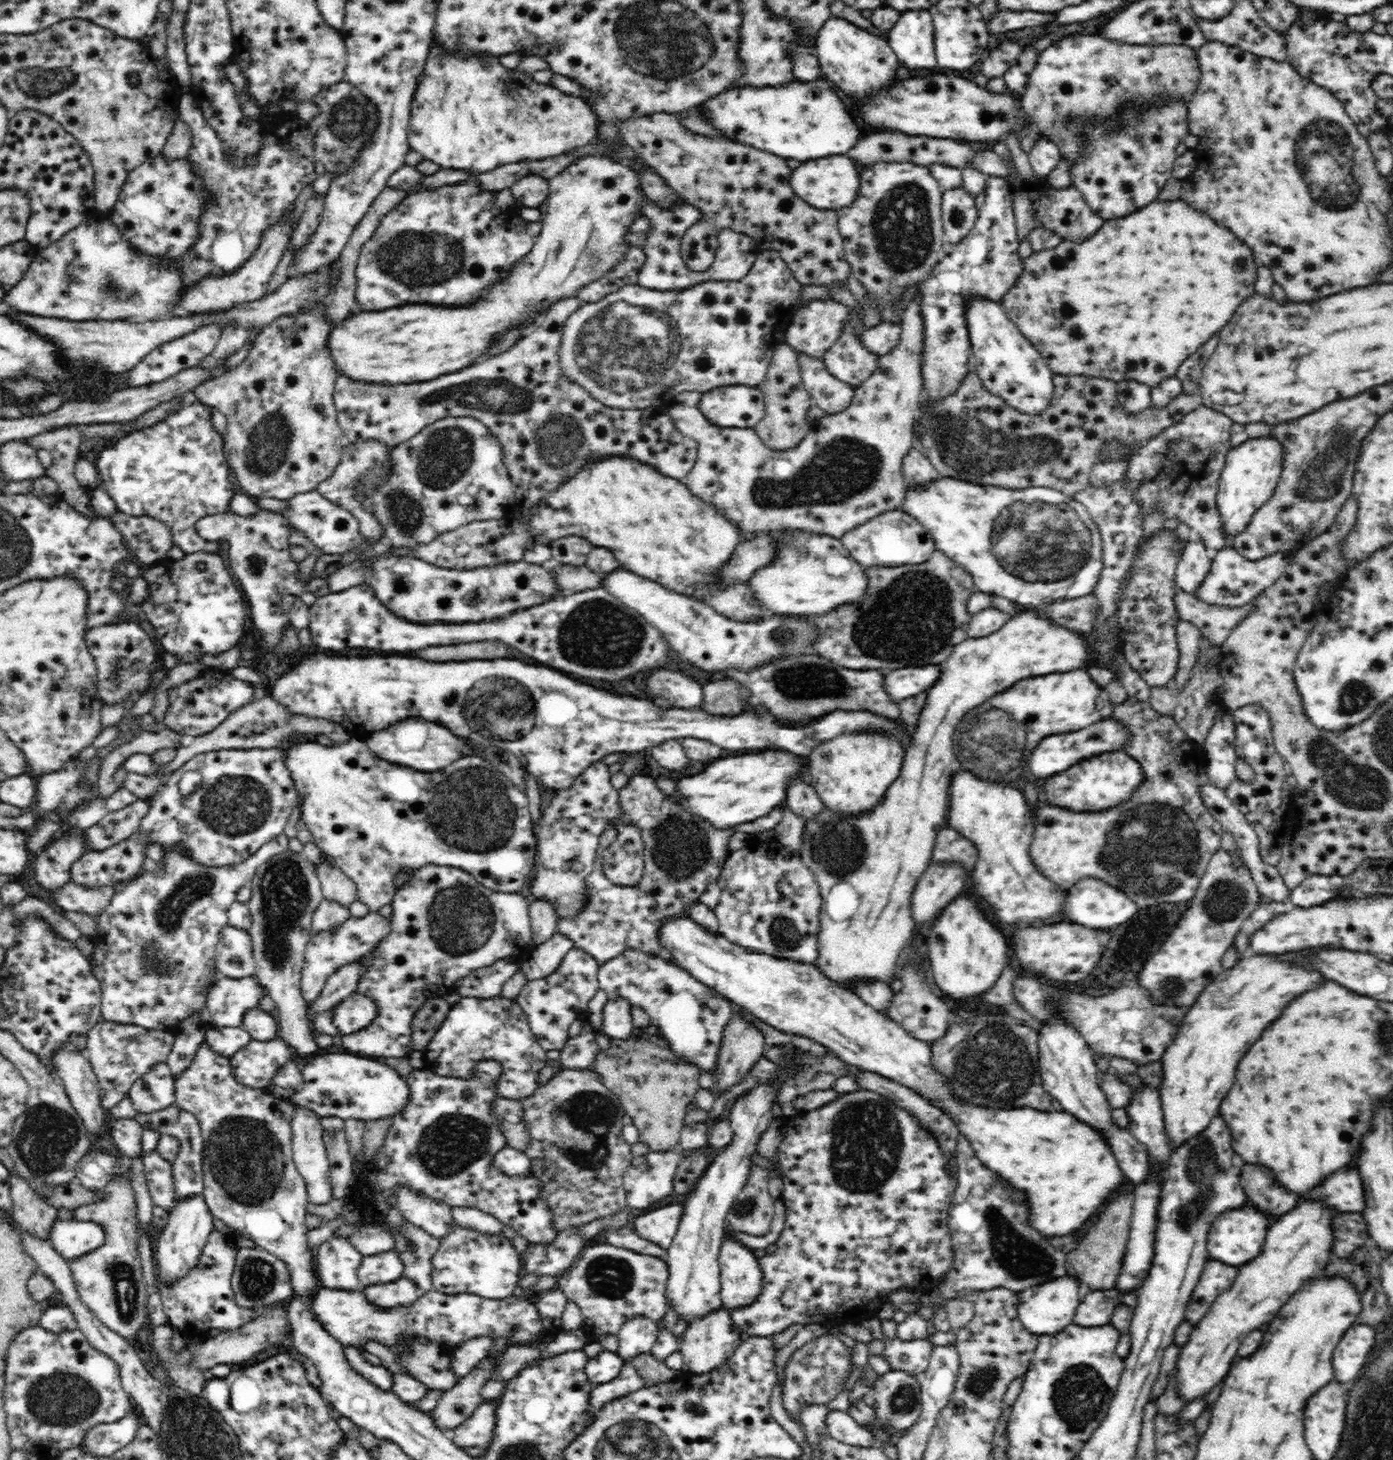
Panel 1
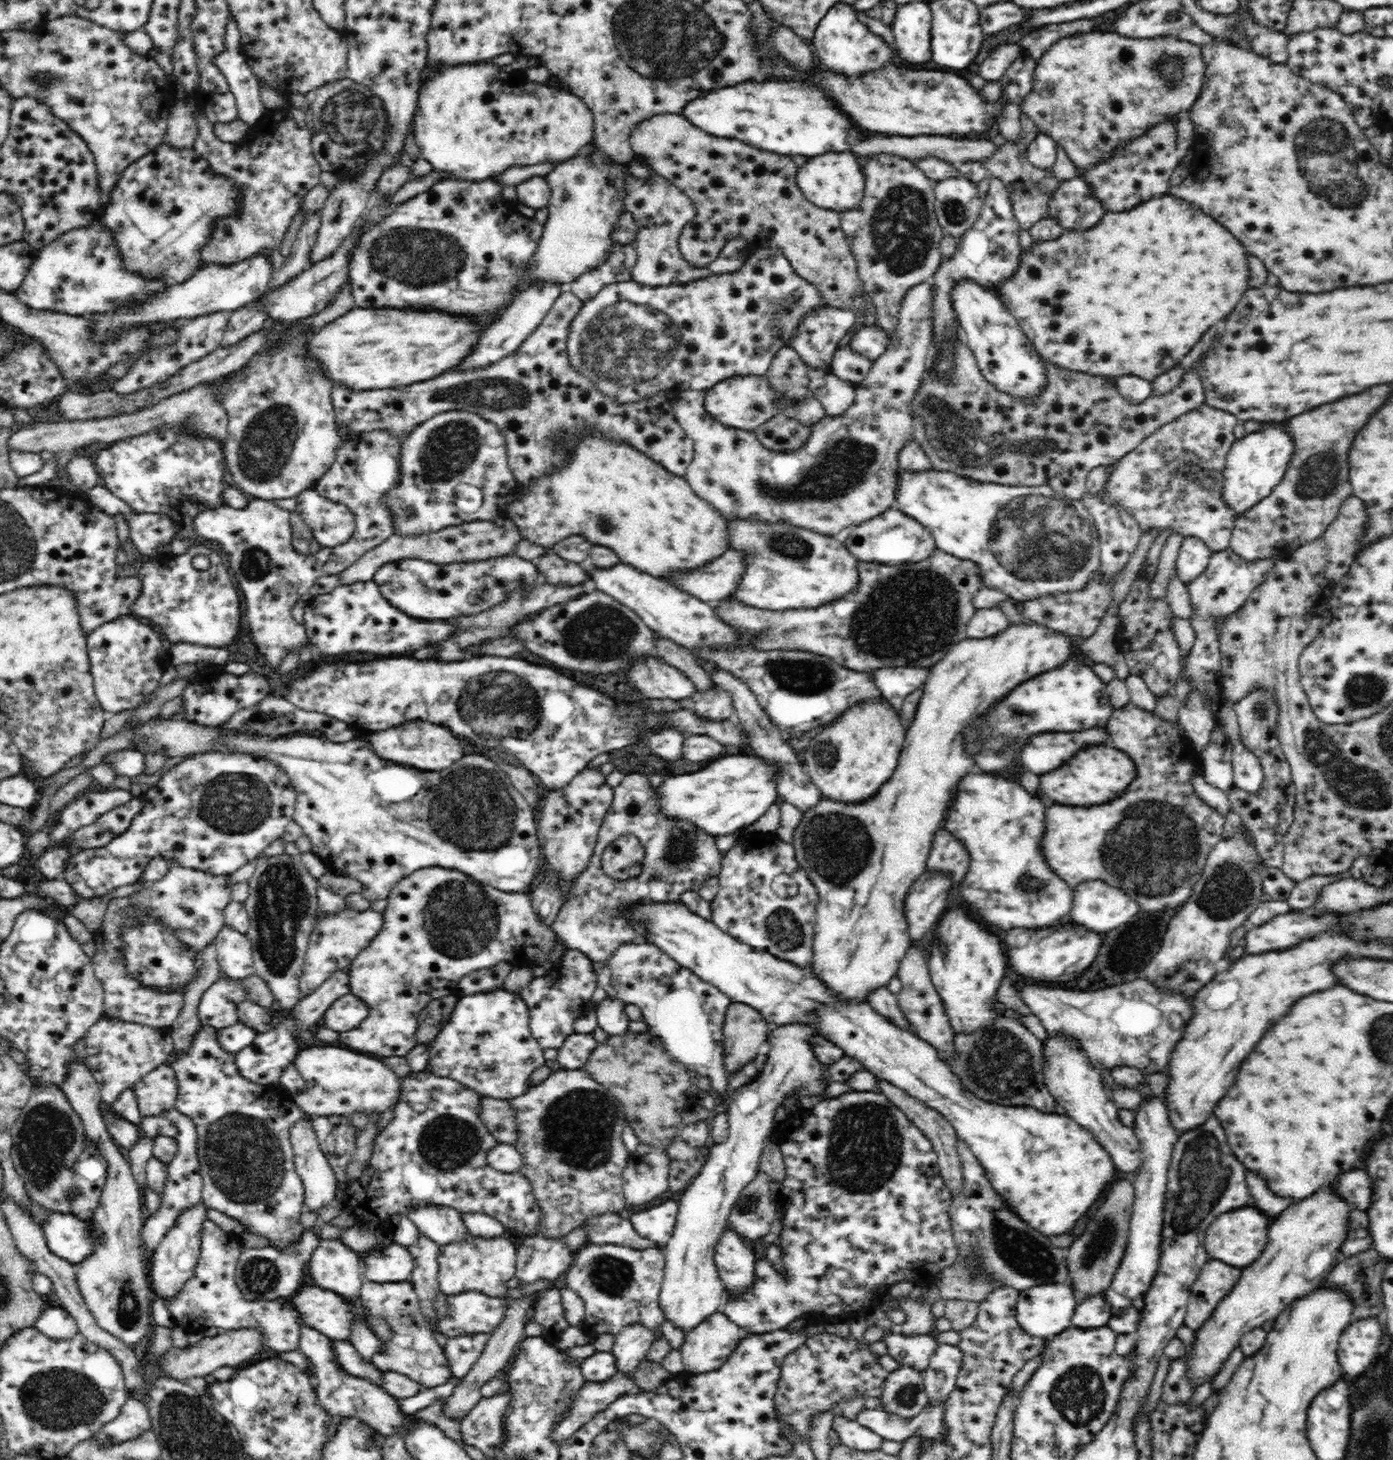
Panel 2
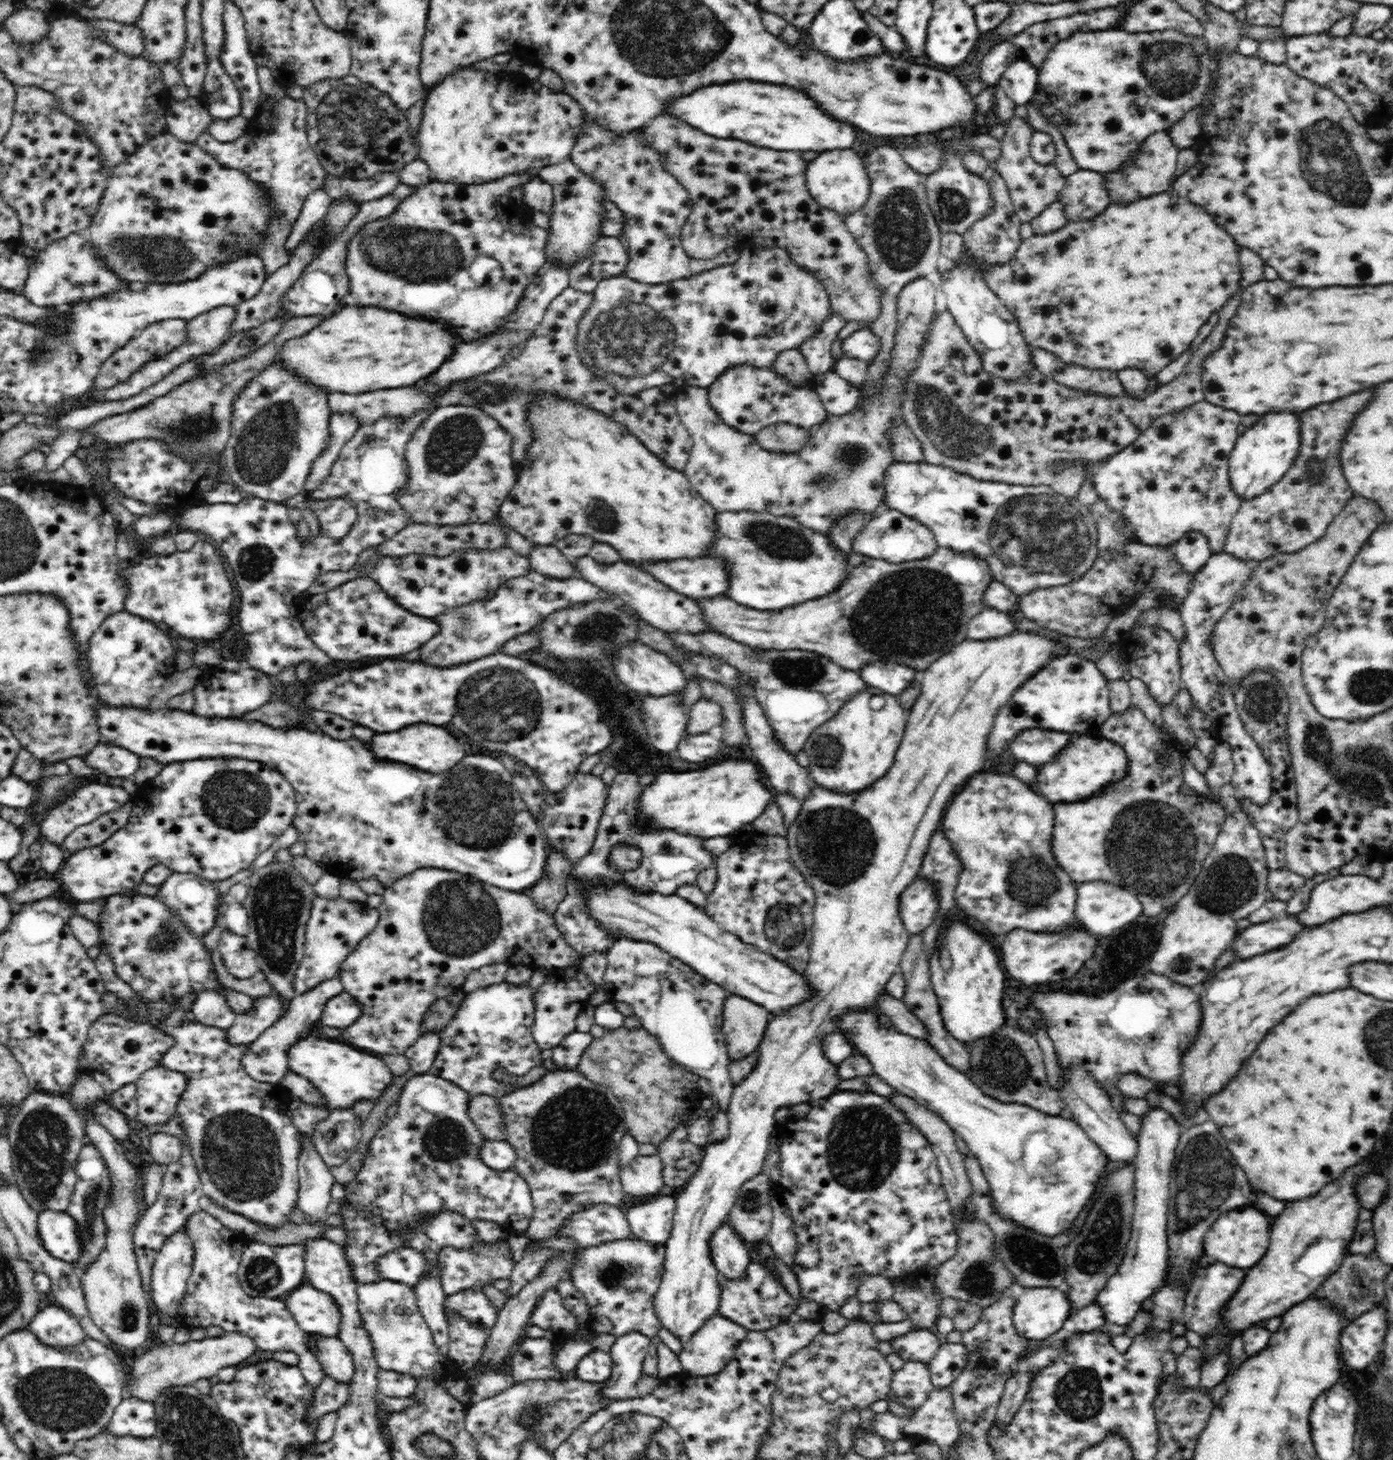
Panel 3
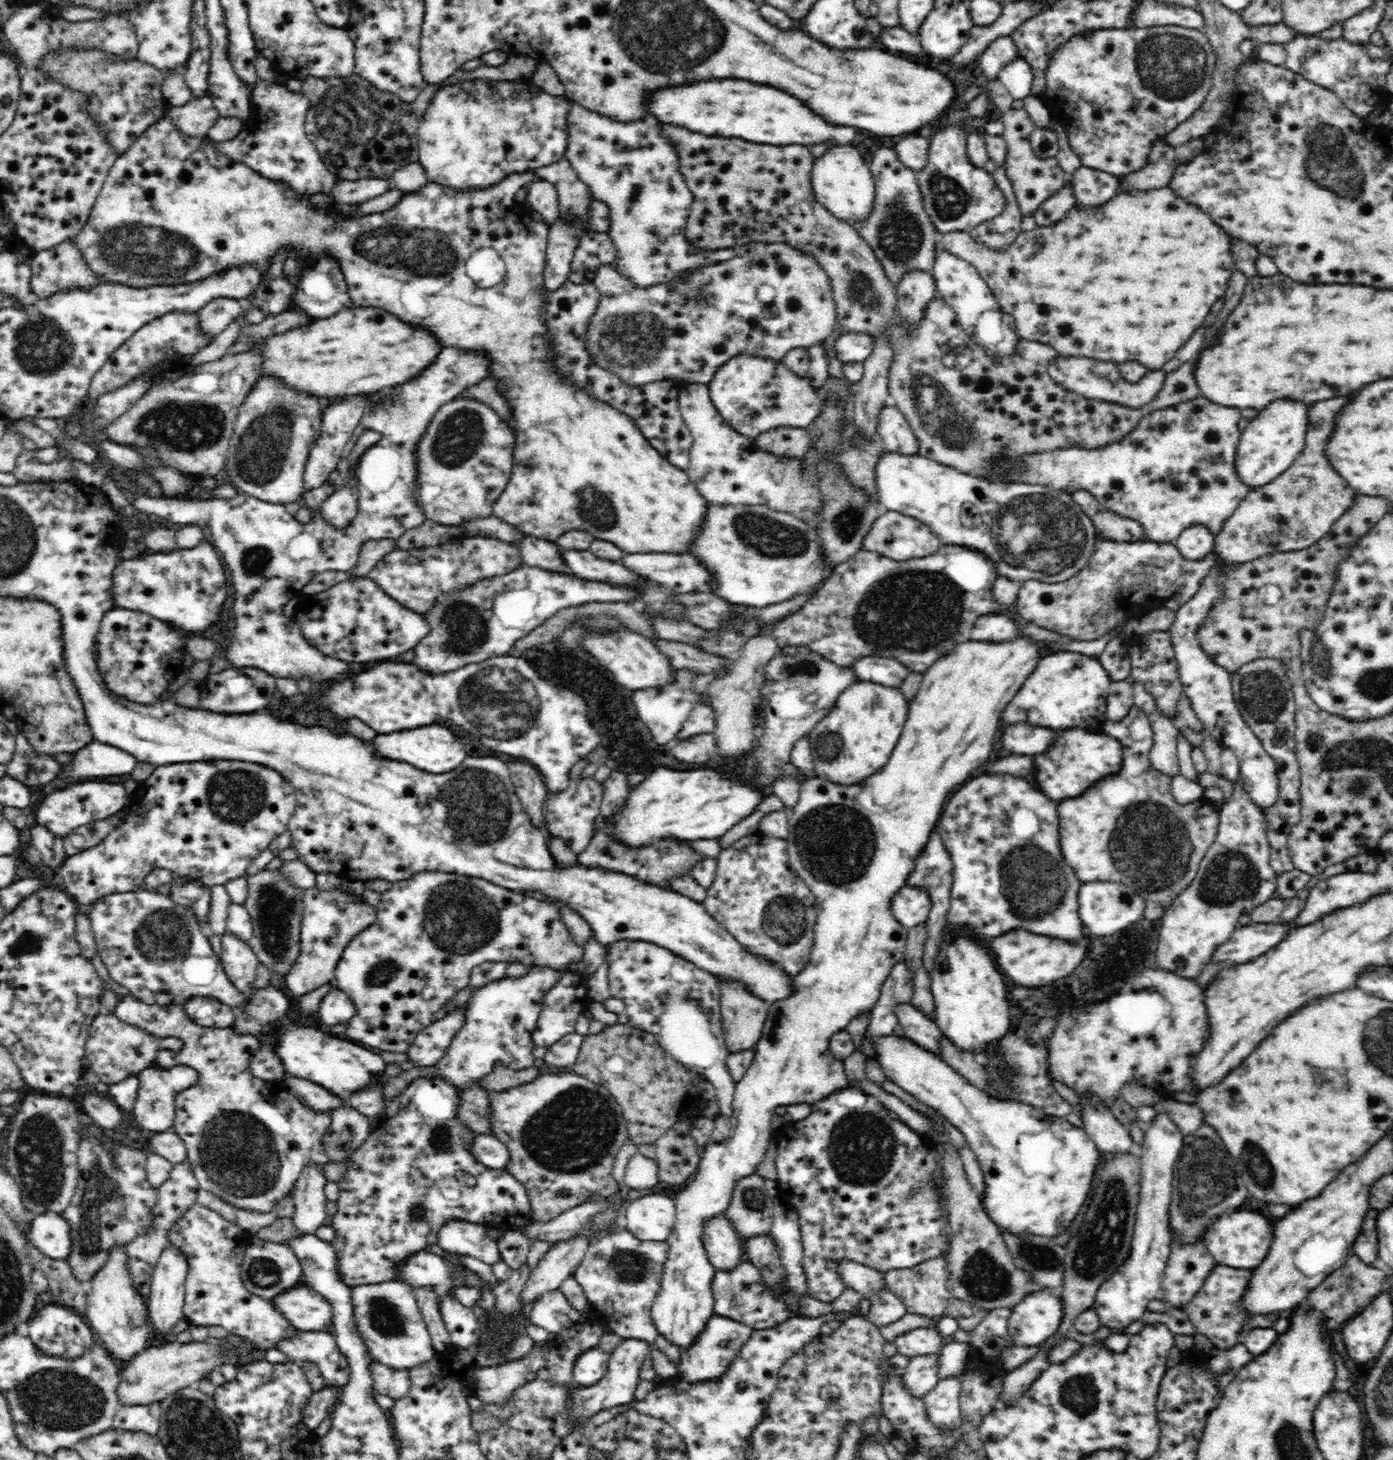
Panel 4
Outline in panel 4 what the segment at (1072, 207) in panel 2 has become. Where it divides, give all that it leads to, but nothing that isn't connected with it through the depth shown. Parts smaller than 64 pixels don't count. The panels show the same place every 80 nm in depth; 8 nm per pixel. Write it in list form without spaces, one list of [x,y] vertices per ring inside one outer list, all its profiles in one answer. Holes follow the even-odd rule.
[[[1081,166],[1070,174],[1070,187],[1074,195],[1074,207],[1099,208],[1118,193],[1116,175]]]

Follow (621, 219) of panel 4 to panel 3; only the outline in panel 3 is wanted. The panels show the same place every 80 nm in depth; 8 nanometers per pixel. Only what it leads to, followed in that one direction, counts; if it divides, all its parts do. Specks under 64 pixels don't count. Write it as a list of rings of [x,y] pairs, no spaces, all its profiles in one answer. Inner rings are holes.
[[[584,114],[583,126],[570,157],[580,172],[599,182],[604,195],[624,214],[620,239],[627,245],[626,277],[643,285],[660,285],[738,260],[740,249],[736,247],[722,251],[713,259],[691,259],[682,249],[681,228],[690,216],[694,202],[677,178],[665,170],[664,155],[650,149],[641,128],[616,136]]]

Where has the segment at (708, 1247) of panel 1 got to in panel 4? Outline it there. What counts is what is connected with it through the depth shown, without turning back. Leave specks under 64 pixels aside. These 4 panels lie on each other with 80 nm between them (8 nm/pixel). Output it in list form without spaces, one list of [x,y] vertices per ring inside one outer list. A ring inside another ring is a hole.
[[[1016,635],[1013,638],[1004,641],[977,641],[968,640],[968,642],[962,642],[957,645],[946,657],[940,658],[938,661],[930,665],[926,672],[922,672],[921,685],[918,694],[909,702],[909,711],[907,714],[906,722],[903,724],[903,731],[901,732],[899,741],[896,743],[894,750],[891,752],[891,757],[887,760],[886,766],[882,767],[882,770],[876,771],[874,776],[870,776],[862,782],[862,784],[854,784],[854,786],[841,786],[841,784],[834,784],[821,780],[820,778],[812,777],[810,780],[806,780],[806,784],[800,788],[800,798],[794,812],[788,815],[789,822],[789,834],[785,838],[787,842],[787,853],[789,854],[789,865],[790,868],[810,887],[810,890],[816,897],[815,905],[815,922],[813,928],[813,946],[810,954],[810,960],[806,964],[805,968],[801,970],[793,978],[793,994],[790,997],[776,1001],[770,1005],[769,1013],[766,1017],[765,1025],[759,1041],[753,1048],[755,1051],[755,1059],[751,1062],[751,1065],[746,1069],[743,1077],[736,1083],[735,1094],[732,1100],[732,1114],[729,1116],[730,1121],[730,1134],[726,1137],[724,1142],[709,1142],[704,1148],[701,1149],[701,1159],[699,1162],[698,1170],[694,1173],[694,1179],[687,1184],[685,1190],[682,1190],[675,1198],[675,1222],[670,1236],[666,1240],[666,1244],[669,1246],[669,1254],[665,1263],[665,1270],[663,1271],[663,1280],[661,1281],[661,1290],[657,1294],[657,1298],[654,1300],[651,1306],[652,1319],[654,1319],[654,1325],[658,1329],[659,1335],[666,1337],[667,1340],[683,1350],[688,1348],[698,1335],[706,1328],[706,1324],[713,1318],[714,1313],[714,1293],[712,1293],[712,1282],[714,1282],[714,1276],[716,1274],[716,1268],[710,1263],[708,1255],[706,1255],[706,1249],[702,1242],[702,1230],[703,1226],[712,1217],[724,1214],[731,1196],[733,1194],[733,1188],[735,1182],[738,1179],[750,1176],[757,1172],[759,1164],[764,1160],[766,1151],[773,1147],[774,1141],[771,1133],[773,1132],[772,1116],[775,1114],[778,1106],[790,1106],[791,1104],[800,1104],[806,1102],[806,1104],[813,1105],[814,1102],[818,1102],[832,1093],[845,1089],[850,1085],[850,1081],[847,1079],[845,1073],[845,1066],[843,1061],[836,1059],[830,1054],[830,1036],[837,1032],[844,1031],[846,1026],[850,1024],[852,1018],[859,1014],[866,1014],[872,1010],[872,1007],[876,1004],[879,999],[881,988],[888,976],[890,976],[891,970],[904,959],[905,948],[908,939],[908,929],[904,928],[894,917],[892,913],[892,897],[902,888],[907,886],[907,880],[909,874],[915,868],[915,862],[917,856],[925,848],[926,843],[930,839],[930,836],[935,830],[938,830],[938,822],[942,814],[942,806],[946,804],[946,798],[952,796],[954,791],[962,786],[966,781],[970,780],[970,774],[974,771],[978,771],[984,762],[988,760],[990,752],[992,752],[992,744],[994,744],[994,738],[996,738],[996,730],[998,730],[998,724],[1001,720],[1002,710],[1005,706],[1008,706],[1012,696],[1018,692],[1018,688],[1022,686],[1022,682],[1026,680],[1026,674],[1030,674],[1030,670],[1034,670],[1034,666],[1038,664],[1038,658],[1042,658],[1042,648],[1038,645],[1036,640],[1032,638],[1026,638],[1024,636]]]

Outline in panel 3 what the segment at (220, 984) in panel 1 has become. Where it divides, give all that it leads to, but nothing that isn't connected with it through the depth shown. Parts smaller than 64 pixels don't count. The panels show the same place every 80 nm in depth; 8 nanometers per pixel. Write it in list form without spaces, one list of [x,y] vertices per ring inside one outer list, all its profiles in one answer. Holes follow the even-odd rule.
[[[208,989],[197,993],[191,1012],[196,1022],[219,1029],[230,1028],[237,1016],[226,997],[218,989]]]

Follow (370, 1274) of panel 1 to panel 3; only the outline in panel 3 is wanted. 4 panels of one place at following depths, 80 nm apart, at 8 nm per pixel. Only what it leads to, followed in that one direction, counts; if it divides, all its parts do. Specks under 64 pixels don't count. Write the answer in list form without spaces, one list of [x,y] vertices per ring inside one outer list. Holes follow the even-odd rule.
[[[408,1247],[395,1249],[376,1262],[377,1274],[382,1280],[402,1282],[412,1288],[427,1274],[428,1268],[427,1259]]]

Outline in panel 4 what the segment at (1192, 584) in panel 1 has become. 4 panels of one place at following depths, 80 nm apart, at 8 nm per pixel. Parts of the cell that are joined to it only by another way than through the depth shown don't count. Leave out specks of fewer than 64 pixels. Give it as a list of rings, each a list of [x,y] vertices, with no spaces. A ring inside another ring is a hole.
[[[1204,525],[1186,527],[1174,541],[1182,557],[1188,561],[1199,561],[1214,552],[1215,538]]]

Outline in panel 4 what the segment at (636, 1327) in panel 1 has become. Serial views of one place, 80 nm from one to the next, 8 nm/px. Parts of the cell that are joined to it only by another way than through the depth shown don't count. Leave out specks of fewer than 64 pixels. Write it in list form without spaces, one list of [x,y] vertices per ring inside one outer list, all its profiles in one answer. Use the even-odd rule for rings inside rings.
[[[624,1338],[618,1346],[615,1346],[614,1350],[609,1353],[607,1373],[600,1379],[600,1382],[584,1390],[576,1390],[572,1394],[574,1398],[571,1399],[570,1413],[577,1420],[578,1425],[594,1417],[600,1410],[608,1410],[612,1406],[620,1406],[636,1400],[636,1388],[640,1380],[639,1372],[651,1349],[652,1346],[648,1342],[639,1340],[639,1338]]]

